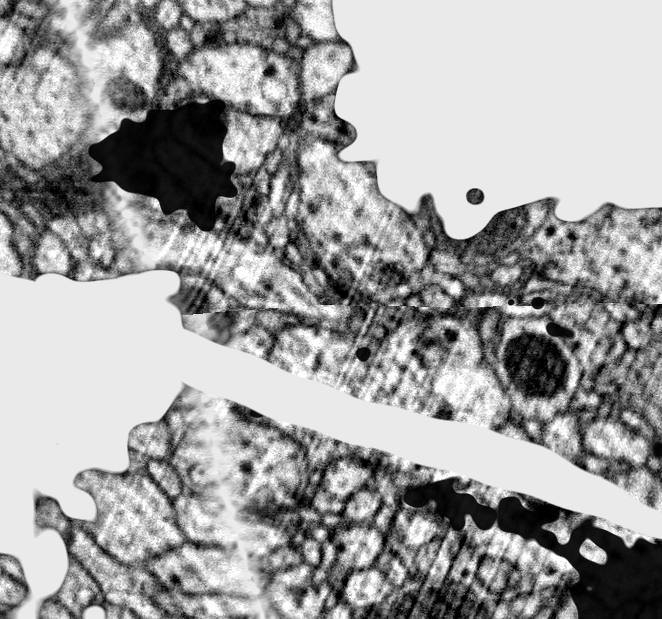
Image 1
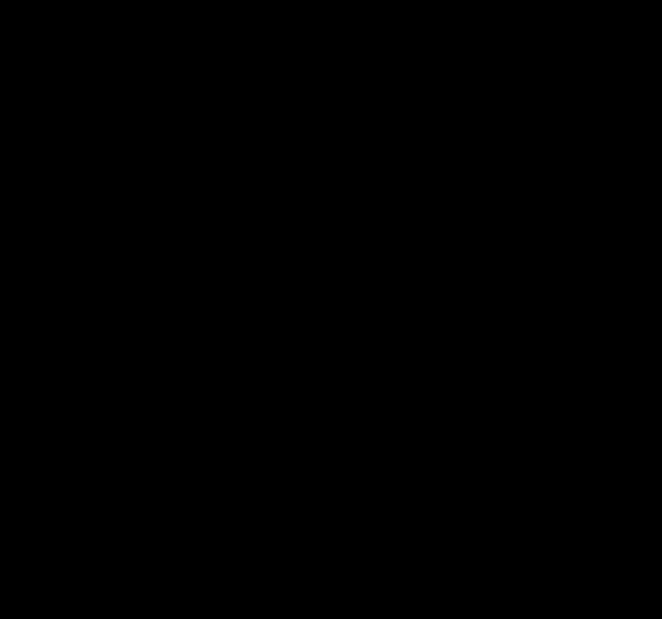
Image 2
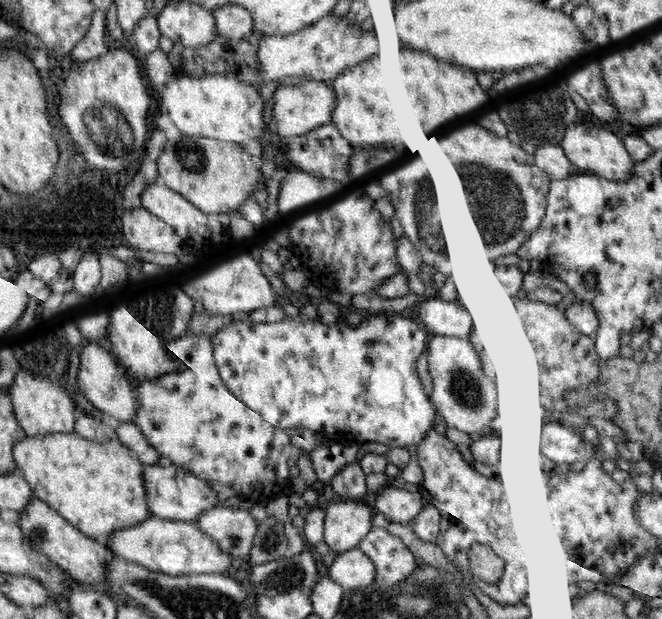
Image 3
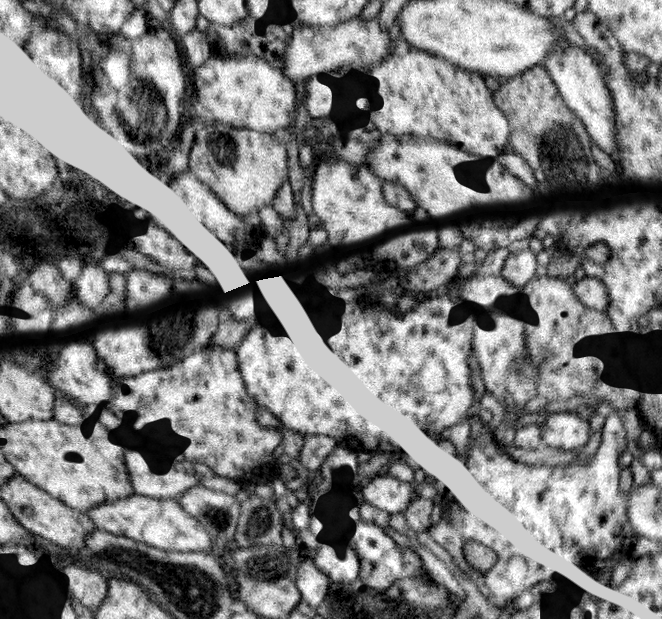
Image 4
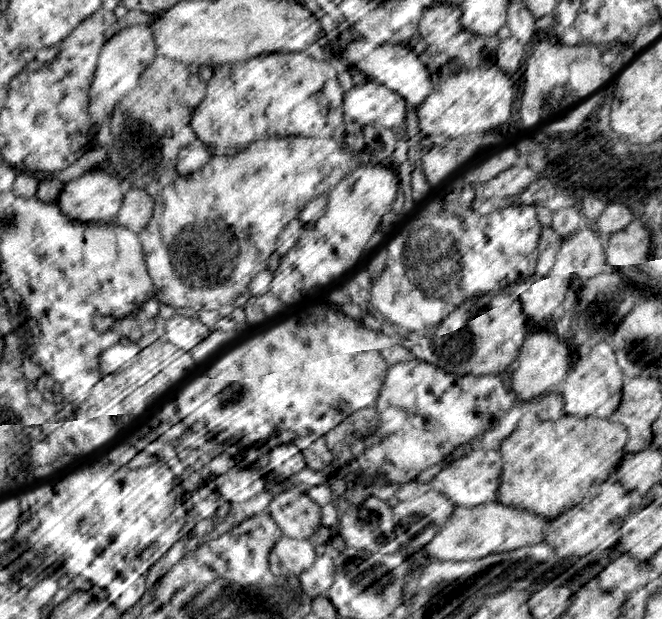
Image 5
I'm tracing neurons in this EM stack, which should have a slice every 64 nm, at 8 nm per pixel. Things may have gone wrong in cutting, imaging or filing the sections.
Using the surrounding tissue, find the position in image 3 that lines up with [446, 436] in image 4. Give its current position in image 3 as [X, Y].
[401, 445]

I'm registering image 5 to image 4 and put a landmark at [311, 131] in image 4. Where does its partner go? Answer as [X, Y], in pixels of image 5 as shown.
[394, 141]

